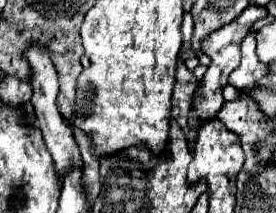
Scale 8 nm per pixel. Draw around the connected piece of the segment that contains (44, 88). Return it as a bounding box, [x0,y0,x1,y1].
[26,45,82,179]

